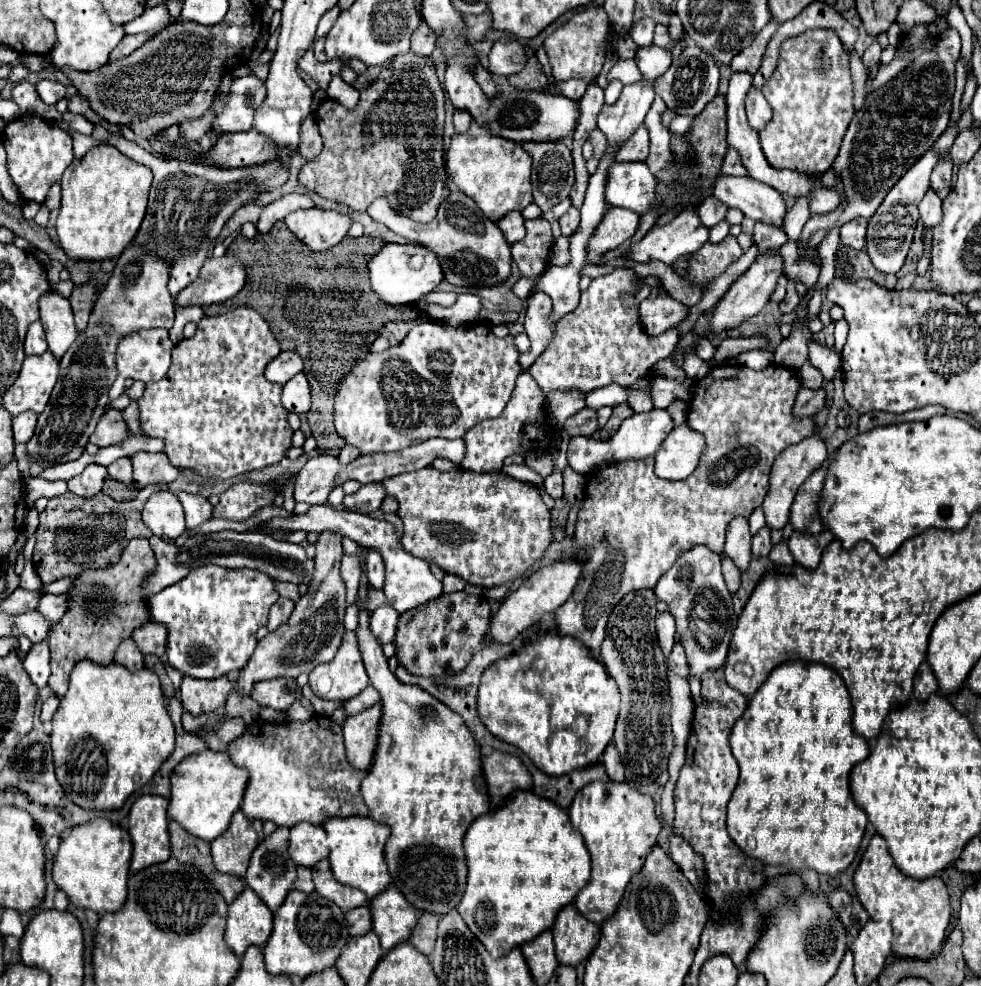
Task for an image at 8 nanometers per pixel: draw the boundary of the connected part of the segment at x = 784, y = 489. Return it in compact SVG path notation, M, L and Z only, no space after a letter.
M812 434L808 438L804 438L800 444L794 444L792 448L786 448L778 458L776 464L772 466L772 476L770 476L770 490L768 496L764 498L764 514L766 514L766 524L774 530L774 528L784 528L788 522L788 514L790 514L790 506L794 502L794 496L798 492L798 488L804 484L804 480L822 466L822 462L828 458L828 450L824 440L820 438L820 434Z

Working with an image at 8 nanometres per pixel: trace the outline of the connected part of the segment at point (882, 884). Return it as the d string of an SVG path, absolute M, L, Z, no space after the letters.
M874 834L870 838L870 844L868 844L856 872L854 872L854 888L856 888L858 900L862 902L862 906L866 908L866 912L870 916L868 920L890 924L892 952L894 950L902 958L920 958L920 960L926 960L926 958L934 956L936 952L940 952L940 948L946 940L946 930L948 930L950 912L952 912L950 900L948 900L948 890L940 876L932 876L926 880L916 880L910 876L904 876L896 868L894 860L890 858L884 838Z

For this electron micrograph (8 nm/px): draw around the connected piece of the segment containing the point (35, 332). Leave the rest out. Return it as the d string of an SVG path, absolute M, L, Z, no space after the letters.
M32 322L30 324L24 348L26 348L26 354L36 354L36 356L40 356L40 354L44 354L48 350L46 336L44 336L44 330L42 330L40 322Z

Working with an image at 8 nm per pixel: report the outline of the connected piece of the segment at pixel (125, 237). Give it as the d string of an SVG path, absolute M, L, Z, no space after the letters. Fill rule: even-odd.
M110 144L92 146L62 176L62 208L56 230L60 246L74 260L116 258L136 236L146 212L152 172Z

